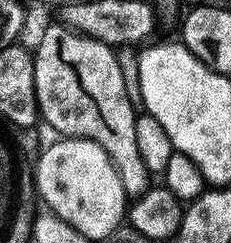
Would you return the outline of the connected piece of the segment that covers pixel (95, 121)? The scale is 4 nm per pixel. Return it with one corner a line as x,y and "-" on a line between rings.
59,22
49,23
42,42
34,50
34,82
36,83
36,106
42,120
45,120
61,137
73,140
89,140
98,146
110,158
116,168
118,178
128,198
143,196
150,187
150,173
142,154
138,154
138,142
134,142
134,122
137,109
132,109
132,100
128,97
128,84
124,81
124,72
120,69
120,60
115,56
113,45
104,44
94,37
72,31

